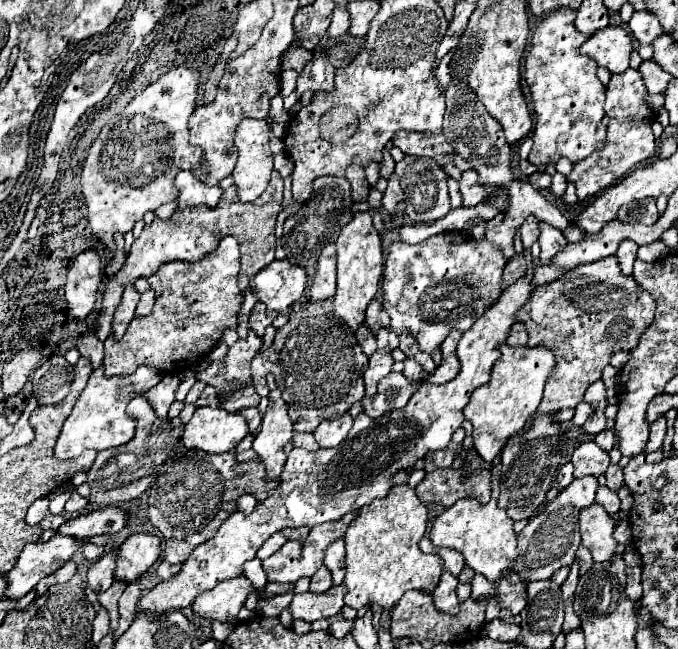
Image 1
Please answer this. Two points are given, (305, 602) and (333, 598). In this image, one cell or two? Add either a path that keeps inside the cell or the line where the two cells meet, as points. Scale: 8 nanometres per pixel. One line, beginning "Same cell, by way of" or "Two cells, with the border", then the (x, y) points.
Same cell, by way of (319, 601)

